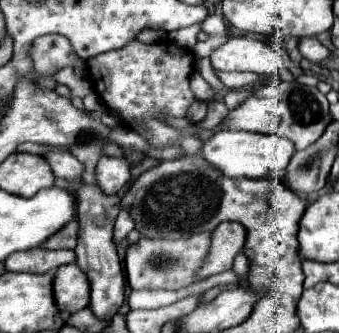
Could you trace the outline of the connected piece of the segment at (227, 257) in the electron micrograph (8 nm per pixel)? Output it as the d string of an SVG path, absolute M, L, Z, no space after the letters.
M221 222L213 230L213 244L211 244L211 256L207 258L205 266L199 270L197 278L203 280L205 276L225 272L233 266L233 258L243 250L247 232L243 224L239 222Z

